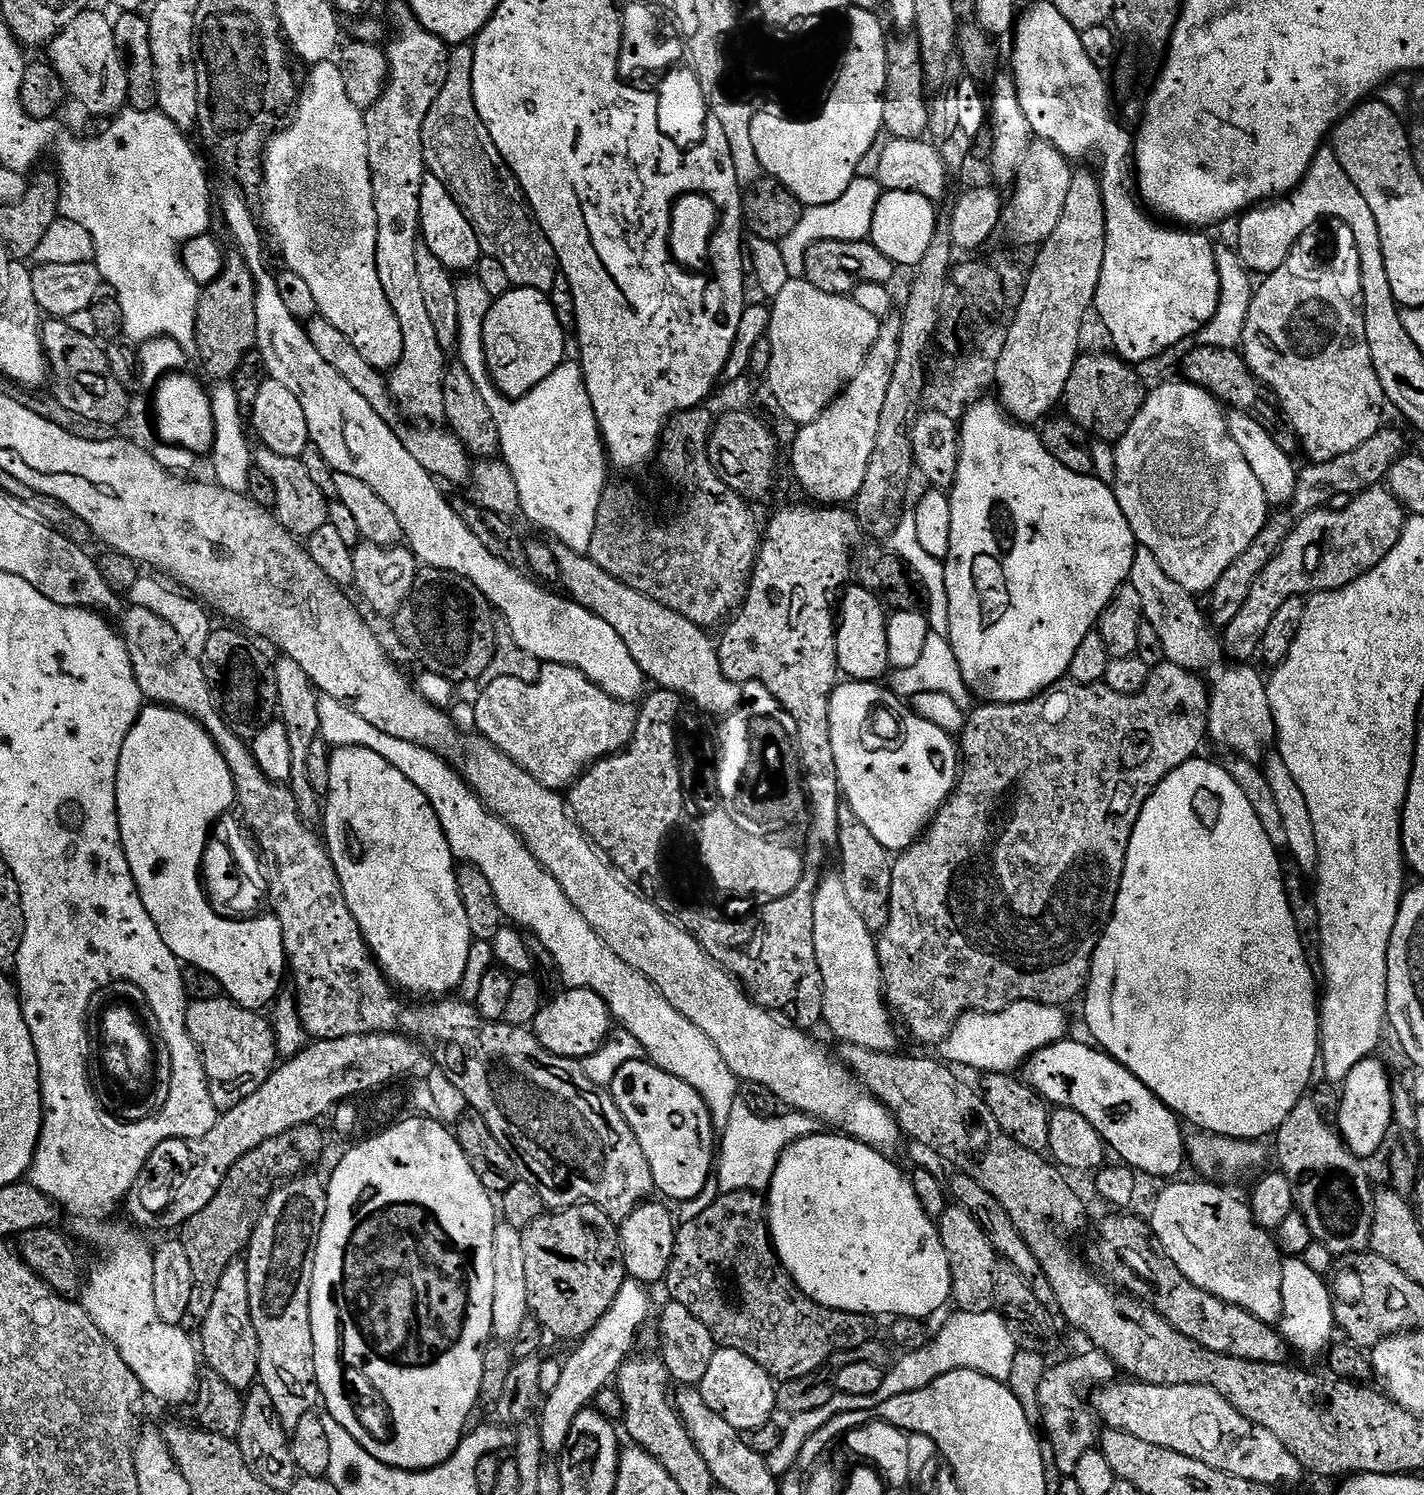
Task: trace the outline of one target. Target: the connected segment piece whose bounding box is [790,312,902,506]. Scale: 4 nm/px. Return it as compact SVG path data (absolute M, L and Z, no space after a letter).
M893 312L881 321L878 338L858 374L814 422L797 429L790 452L792 472L807 494L816 499L813 501L838 506L855 501L861 492L870 457L874 454L887 391L894 378L901 334L902 318L898 312Z

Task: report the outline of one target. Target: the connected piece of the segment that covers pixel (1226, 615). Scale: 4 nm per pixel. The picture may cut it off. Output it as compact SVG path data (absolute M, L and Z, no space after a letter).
M1381 426L1378 434L1374 434L1374 438L1369 438L1362 446L1358 446L1358 450L1338 454L1338 458L1330 458L1321 464L1305 463L1305 468L1301 467L1297 471L1296 492L1290 501L1290 509L1292 508L1294 515L1284 512L1288 510L1273 511L1258 538L1254 538L1254 542L1250 542L1250 546L1246 546L1246 550L1238 554L1234 562L1230 562L1230 566L1222 573L1222 578L1218 578L1212 591L1207 593L1206 615L1217 629L1227 628L1228 623L1238 615L1238 610L1242 610L1242 605L1250 594L1250 586L1254 586L1258 574L1262 574L1262 570L1266 570L1274 554L1278 554L1282 542L1286 542L1286 538L1295 528L1297 518L1305 516L1307 512L1331 505L1338 498L1338 494L1346 494L1351 498L1359 496L1367 488L1375 488L1385 483L1388 471L1394 466L1394 462L1398 462L1406 452L1403 434L1388 427Z

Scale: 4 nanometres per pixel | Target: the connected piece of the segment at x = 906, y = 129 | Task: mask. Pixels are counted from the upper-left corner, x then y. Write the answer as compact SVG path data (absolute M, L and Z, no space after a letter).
M912 34L901 36L904 36L901 40L892 38L888 42L888 77L884 91L884 130L890 137L897 140L918 140L930 128L930 96L927 96L929 93L926 91L922 54L917 37Z

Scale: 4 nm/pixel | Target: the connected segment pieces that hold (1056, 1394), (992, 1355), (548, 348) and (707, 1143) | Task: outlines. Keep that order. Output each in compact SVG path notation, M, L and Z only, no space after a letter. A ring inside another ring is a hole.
M1088 1350L1085 1356L1068 1360L1065 1364L1056 1364L1053 1368L1052 1365L1045 1367L1042 1386L1038 1386L1038 1406L1042 1414L1042 1432L1046 1444L1052 1448L1056 1472L1061 1477L1071 1478L1074 1470L1078 1470L1078 1458L1093 1451L1098 1444L1098 1417L1089 1401L1080 1397L1076 1384L1104 1386L1115 1381L1117 1376L1116 1365L1099 1350Z
M959 1310L953 1311L953 1316L940 1328L940 1333L933 1335L926 1346L913 1352L905 1352L885 1371L882 1386L875 1394L866 1394L863 1398L832 1394L828 1401L817 1403L814 1410L806 1410L802 1414L791 1417L784 1428L782 1442L774 1449L774 1454L766 1457L768 1469L773 1476L782 1478L796 1468L798 1454L802 1454L802 1446L826 1422L844 1412L872 1412L882 1402L894 1398L898 1394L910 1394L914 1390L922 1390L934 1382L934 1378L942 1378L942 1374L950 1374L954 1370L974 1370L978 1374L986 1374L995 1380L1007 1382L1010 1369L1014 1363L1014 1354L1018 1351L1014 1334L1006 1326L999 1312L983 1312L970 1314ZM900 1360L900 1361L899 1361Z
M513 287L505 296L495 297L484 323L484 353L488 372L492 375L492 381L496 383L496 389L509 400L517 400L519 396L530 394L530 390L534 390L534 386L538 386L544 380L551 380L554 370L558 370L558 366L566 359L564 336L566 329L558 322L558 314L554 310L549 293Z
M641 1058L634 1062L626 1062L618 1074L614 1074L610 1085L610 1095L618 1106L622 1118L634 1130L634 1138L638 1138L638 1146L642 1146L642 1154L646 1154L646 1162L650 1166L650 1174L654 1178L654 1189L661 1192L663 1199L668 1202L683 1202L698 1198L702 1194L702 1186L714 1176L714 1161L717 1159L718 1132L712 1126L712 1115L702 1102L698 1090L682 1078L674 1074L666 1074L657 1064Z

